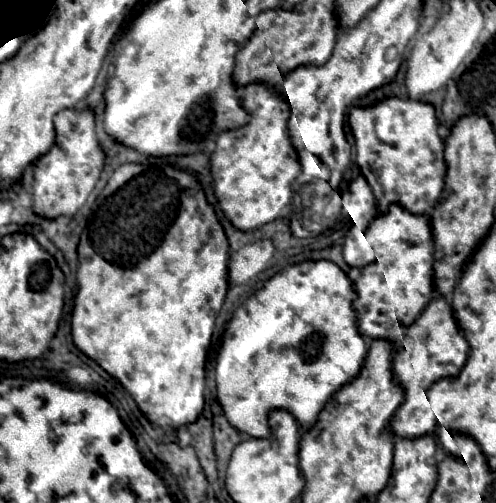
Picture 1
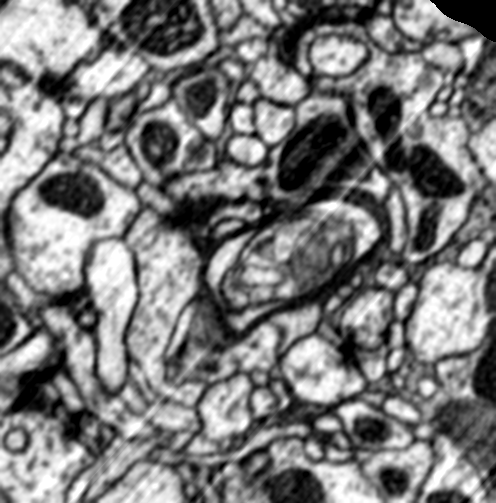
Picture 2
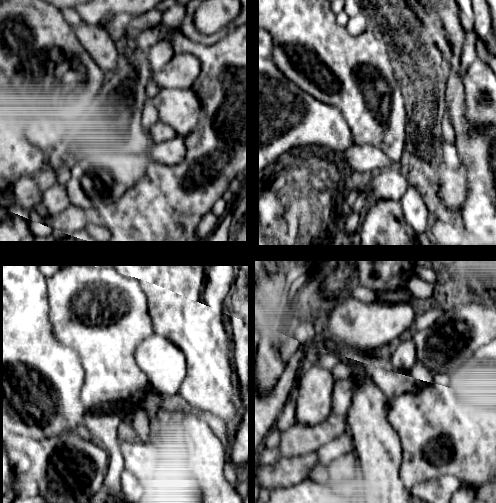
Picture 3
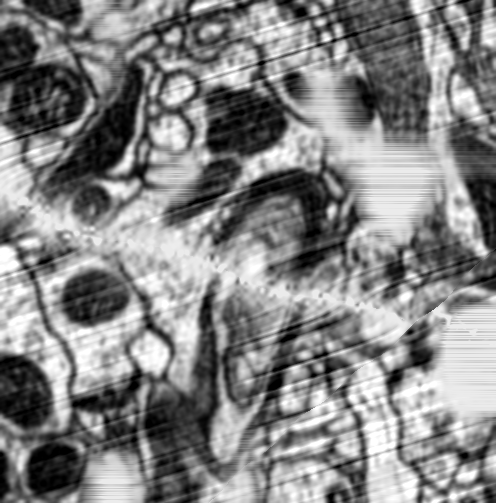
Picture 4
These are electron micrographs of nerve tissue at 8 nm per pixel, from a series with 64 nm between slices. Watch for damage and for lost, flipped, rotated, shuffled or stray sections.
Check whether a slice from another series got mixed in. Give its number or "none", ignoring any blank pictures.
1

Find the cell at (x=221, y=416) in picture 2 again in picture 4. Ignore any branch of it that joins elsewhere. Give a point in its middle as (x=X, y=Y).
(x=293, y=393)

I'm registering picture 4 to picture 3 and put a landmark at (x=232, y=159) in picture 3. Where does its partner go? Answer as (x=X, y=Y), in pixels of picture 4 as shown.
(x=227, y=181)

